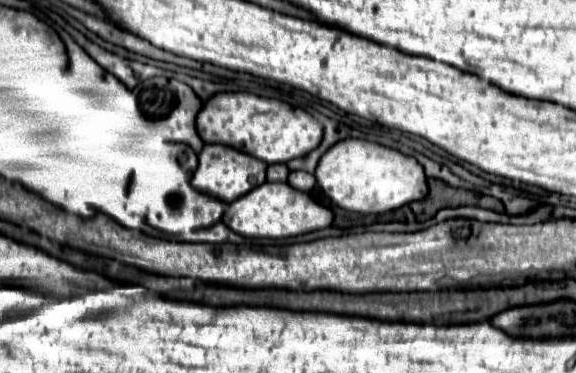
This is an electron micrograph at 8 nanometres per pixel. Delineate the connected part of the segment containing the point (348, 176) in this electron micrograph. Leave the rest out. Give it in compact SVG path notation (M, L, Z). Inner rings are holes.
M344 139L332 145L318 161L314 177L338 207L354 213L386 213L428 195L424 169L414 157L366 139Z

